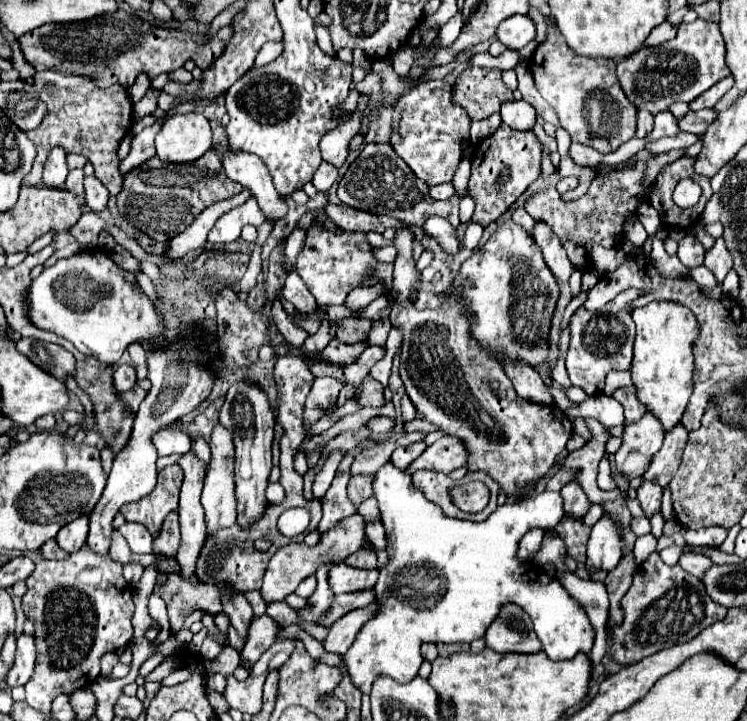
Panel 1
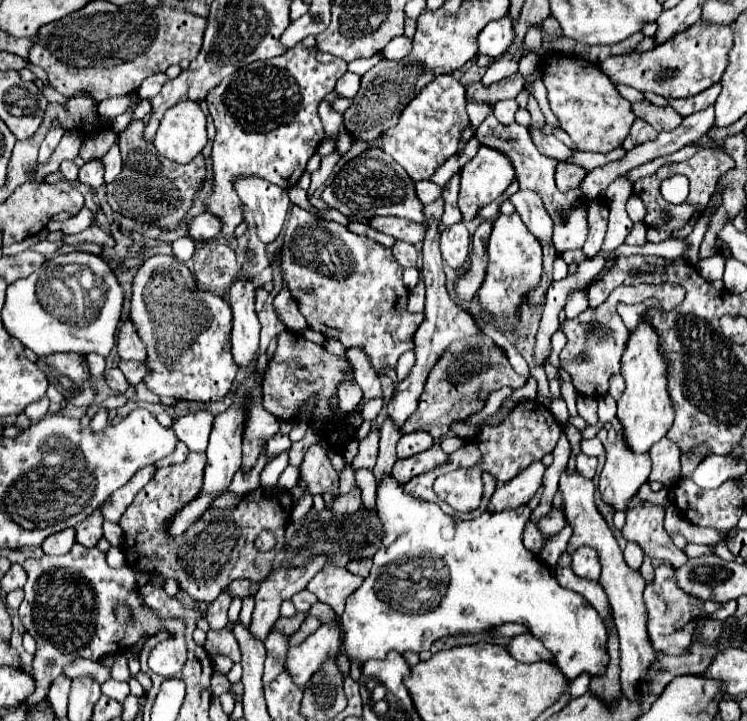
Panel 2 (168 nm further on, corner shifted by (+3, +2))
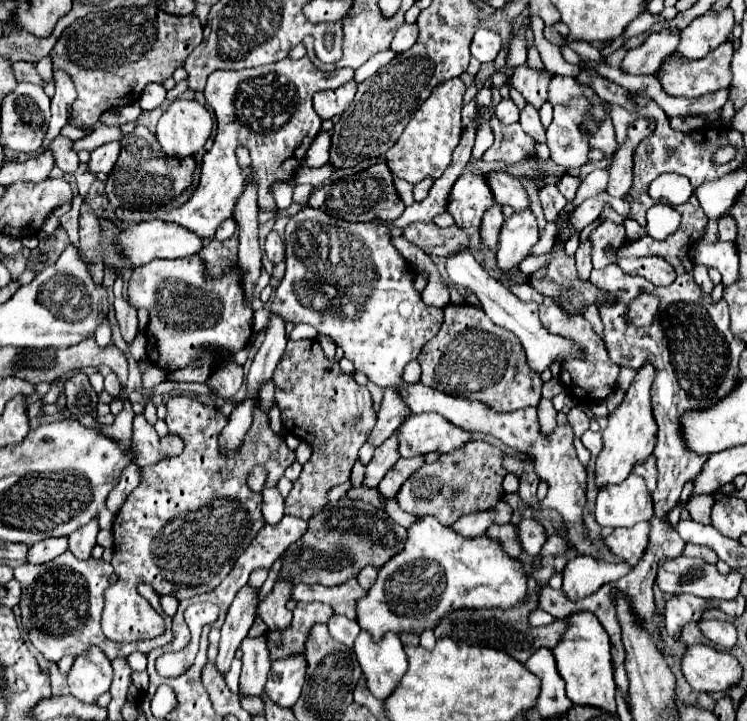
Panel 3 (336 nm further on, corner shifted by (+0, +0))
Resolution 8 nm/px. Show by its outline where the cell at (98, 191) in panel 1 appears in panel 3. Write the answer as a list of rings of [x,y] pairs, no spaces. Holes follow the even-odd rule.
[[[112,141],[112,143],[106,143],[98,149],[94,149],[90,153],[90,161],[88,161],[88,169],[90,173],[110,173],[110,169],[114,167],[116,159],[120,155],[120,143],[118,141]]]

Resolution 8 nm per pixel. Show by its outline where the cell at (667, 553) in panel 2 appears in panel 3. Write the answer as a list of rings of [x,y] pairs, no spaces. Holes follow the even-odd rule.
[[[642,521],[634,527],[618,527],[612,535],[606,537],[606,545],[612,549],[612,553],[620,555],[630,565],[636,565],[642,559],[642,553],[646,553],[646,545],[650,541],[650,523]]]

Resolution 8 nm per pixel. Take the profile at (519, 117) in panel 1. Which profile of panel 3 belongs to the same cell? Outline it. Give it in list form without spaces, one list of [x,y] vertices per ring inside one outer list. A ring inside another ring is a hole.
[[[502,99],[496,105],[496,117],[498,117],[498,121],[502,121],[502,125],[510,125],[510,123],[518,121],[518,107],[514,105],[512,99]]]

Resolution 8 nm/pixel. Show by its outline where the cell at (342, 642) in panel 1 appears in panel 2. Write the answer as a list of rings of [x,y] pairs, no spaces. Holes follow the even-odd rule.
[[[327,625],[313,631],[299,645],[289,647],[285,669],[291,675],[293,683],[303,687],[329,653],[339,653],[339,631]]]

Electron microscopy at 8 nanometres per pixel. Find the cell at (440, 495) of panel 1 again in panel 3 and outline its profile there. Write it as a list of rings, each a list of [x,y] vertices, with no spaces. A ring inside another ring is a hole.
[[[468,441],[466,445],[462,445],[462,449],[458,449],[454,463],[448,457],[452,457],[452,455],[444,455],[438,463],[428,463],[424,467],[420,467],[402,485],[396,499],[404,511],[408,511],[416,517],[434,515],[440,519],[440,523],[452,525],[462,515],[494,507],[496,501],[504,495],[504,491],[498,491],[498,487],[502,487],[502,479],[506,475],[506,471],[502,469],[502,451],[498,447],[494,447],[486,441]],[[474,471],[476,471],[476,475],[474,475]],[[456,485],[462,485],[464,497],[452,499],[450,491]]]

